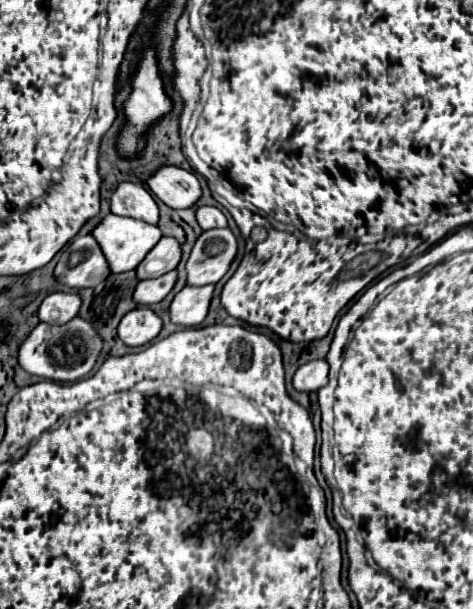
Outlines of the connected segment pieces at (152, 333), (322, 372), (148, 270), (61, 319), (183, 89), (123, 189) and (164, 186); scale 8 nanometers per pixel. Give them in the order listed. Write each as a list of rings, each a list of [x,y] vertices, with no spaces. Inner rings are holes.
[[[136,307],[126,313],[118,325],[120,339],[130,347],[140,347],[158,337],[162,319],[148,307]]]
[[[314,359],[298,367],[294,375],[294,387],[298,391],[318,391],[328,383],[328,363],[326,359]]]
[[[162,237],[158,245],[146,255],[146,261],[138,265],[136,277],[138,279],[152,279],[162,273],[176,269],[180,263],[180,245],[174,237]]]
[[[50,293],[40,309],[38,317],[50,325],[64,325],[80,311],[80,295],[78,293]]]
[[[187,8],[177,21],[177,37],[172,51],[174,54],[174,89],[184,97],[184,111],[180,115],[182,121],[190,121],[196,105],[200,103],[198,95],[198,71],[200,75],[206,71],[206,56],[202,43],[191,31]]]
[[[120,183],[110,197],[110,209],[114,215],[158,223],[158,205],[140,183]]]
[[[174,165],[158,169],[146,183],[152,193],[172,209],[188,209],[202,195],[196,175]]]

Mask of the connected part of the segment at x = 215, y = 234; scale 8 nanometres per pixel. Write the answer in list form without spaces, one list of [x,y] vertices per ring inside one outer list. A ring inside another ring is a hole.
[[[228,227],[204,231],[186,261],[188,285],[218,283],[234,261],[236,247],[236,237]]]

